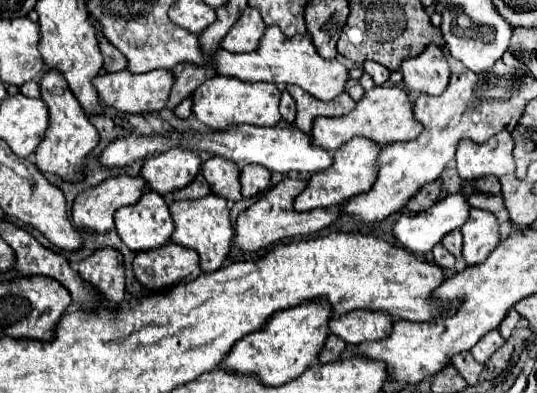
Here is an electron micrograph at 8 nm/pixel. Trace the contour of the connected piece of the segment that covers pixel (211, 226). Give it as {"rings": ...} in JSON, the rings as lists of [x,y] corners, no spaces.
{"rings":[[[207,195],[203,199],[193,199],[193,201],[173,201],[169,205],[173,221],[175,221],[175,233],[171,237],[173,243],[195,249],[201,257],[201,269],[205,273],[217,271],[223,267],[229,251],[231,251],[231,241],[233,241],[233,227],[229,219],[229,207],[223,197],[217,195]]]}

